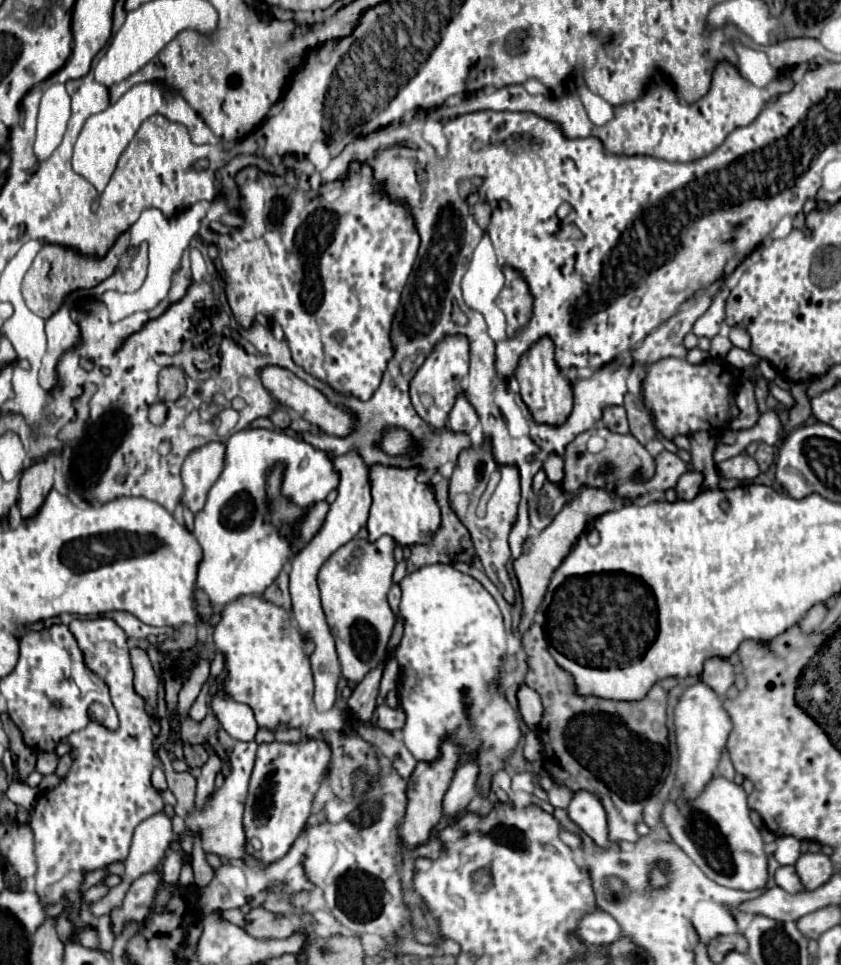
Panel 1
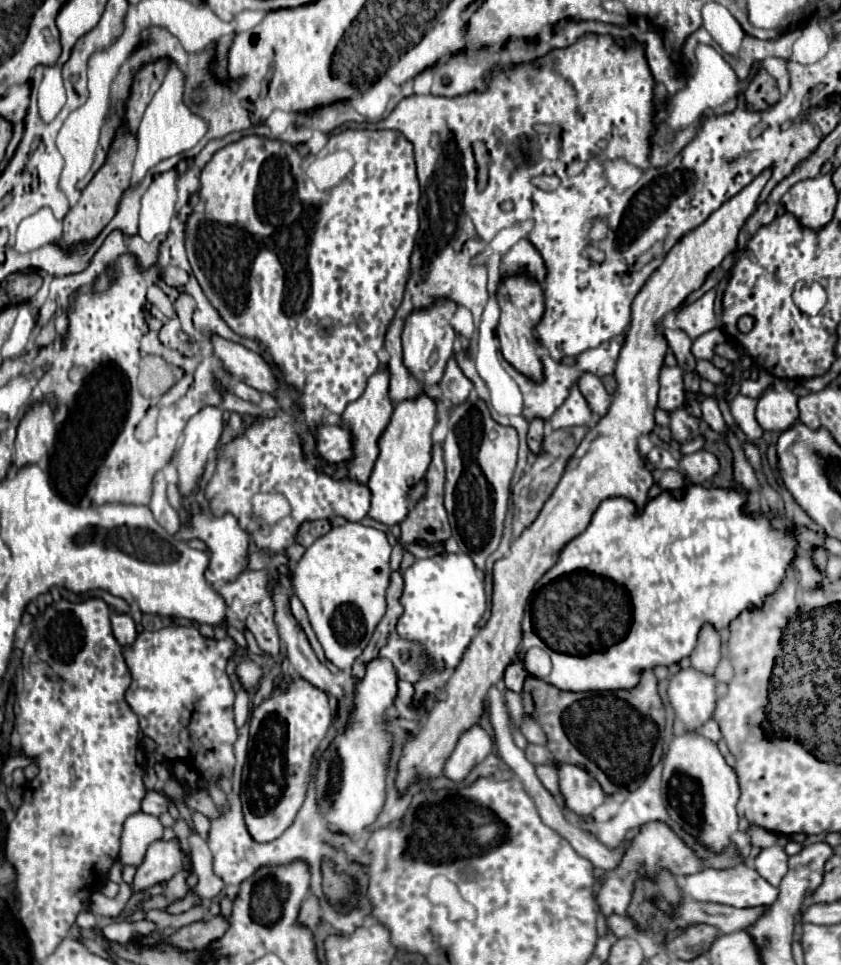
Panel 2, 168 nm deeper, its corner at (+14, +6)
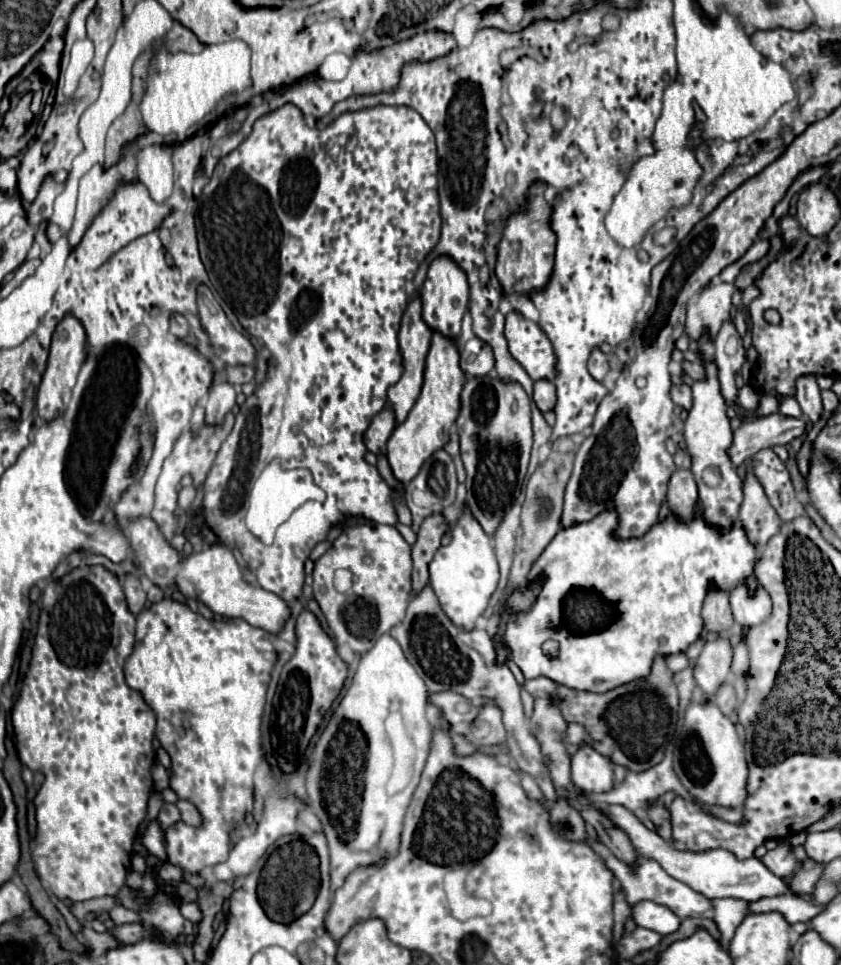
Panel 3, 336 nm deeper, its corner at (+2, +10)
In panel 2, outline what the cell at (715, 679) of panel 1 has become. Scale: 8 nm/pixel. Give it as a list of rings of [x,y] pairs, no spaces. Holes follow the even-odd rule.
[[[705,623],[699,631],[699,641],[691,653],[691,665],[695,669],[701,669],[703,673],[713,673],[719,659],[721,659],[719,631],[711,623]]]

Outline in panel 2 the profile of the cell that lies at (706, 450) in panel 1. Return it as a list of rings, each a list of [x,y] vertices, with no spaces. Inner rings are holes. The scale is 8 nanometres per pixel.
[[[683,407],[675,409],[669,413],[669,427],[671,427],[671,433],[673,437],[679,441],[679,443],[685,443],[685,441],[691,441],[695,435],[699,435],[699,419],[689,415]]]

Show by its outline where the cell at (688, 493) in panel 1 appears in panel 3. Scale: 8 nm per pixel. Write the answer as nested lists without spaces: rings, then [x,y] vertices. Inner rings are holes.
[[[771,413],[767,417],[747,421],[733,433],[729,459],[733,467],[739,467],[747,457],[753,457],[759,449],[773,447],[773,445],[787,445],[803,431],[805,431],[803,419],[783,417],[779,413]]]

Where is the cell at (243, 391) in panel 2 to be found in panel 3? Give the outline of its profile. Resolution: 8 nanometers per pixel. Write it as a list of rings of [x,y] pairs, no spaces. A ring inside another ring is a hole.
[[[225,367],[227,381],[233,385],[243,385],[249,381],[255,381],[255,369],[253,367]]]

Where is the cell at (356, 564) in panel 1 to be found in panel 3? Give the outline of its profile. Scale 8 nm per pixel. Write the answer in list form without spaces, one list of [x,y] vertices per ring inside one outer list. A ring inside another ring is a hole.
[[[371,521],[343,529],[341,535],[331,543],[331,547],[315,561],[313,567],[313,595],[327,619],[329,629],[333,631],[335,643],[349,645],[359,655],[367,653],[381,635],[389,633],[389,629],[405,617],[409,593],[411,593],[411,547],[401,537],[401,533],[391,525]],[[337,569],[349,569],[353,573],[353,585],[345,593],[337,593],[333,587],[333,573]]]

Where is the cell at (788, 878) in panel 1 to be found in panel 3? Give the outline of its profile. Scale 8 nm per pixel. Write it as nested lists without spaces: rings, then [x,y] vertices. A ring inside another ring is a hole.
[[[779,841],[779,845],[761,859],[769,871],[773,871],[777,877],[789,877],[797,869],[797,859],[793,853],[793,845],[789,841]]]

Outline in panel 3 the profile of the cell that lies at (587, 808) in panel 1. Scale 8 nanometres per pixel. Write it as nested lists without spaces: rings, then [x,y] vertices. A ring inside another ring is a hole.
[[[579,747],[571,757],[571,779],[577,789],[589,793],[605,793],[615,787],[613,765],[591,747]]]

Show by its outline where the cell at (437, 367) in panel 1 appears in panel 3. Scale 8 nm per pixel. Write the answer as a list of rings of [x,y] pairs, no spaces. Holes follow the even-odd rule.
[[[437,257],[427,273],[425,285],[419,293],[421,297],[421,305],[423,305],[423,321],[425,325],[429,325],[429,329],[441,329],[441,333],[445,333],[445,337],[461,337],[461,321],[463,315],[467,313],[469,307],[469,285],[467,285],[467,277],[465,273],[459,269],[459,265],[455,261],[451,261],[449,257]]]

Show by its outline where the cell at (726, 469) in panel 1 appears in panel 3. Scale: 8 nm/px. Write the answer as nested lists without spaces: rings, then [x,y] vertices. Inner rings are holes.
[[[683,361],[683,363],[681,363],[681,367],[683,367],[683,369],[685,369],[685,373],[687,373],[689,377],[693,377],[695,381],[703,381],[703,379],[705,379],[705,369],[703,369],[703,365],[701,365],[699,361],[695,361],[695,363]]]

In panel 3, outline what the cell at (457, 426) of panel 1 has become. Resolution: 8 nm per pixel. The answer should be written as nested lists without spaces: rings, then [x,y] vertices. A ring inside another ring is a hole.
[[[473,337],[461,347],[461,369],[467,377],[483,377],[493,371],[493,353],[487,343]]]

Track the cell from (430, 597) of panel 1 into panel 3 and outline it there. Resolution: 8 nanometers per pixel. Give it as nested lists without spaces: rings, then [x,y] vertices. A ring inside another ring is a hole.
[[[463,509],[461,519],[455,523],[455,527],[449,529],[449,533],[451,543],[441,547],[429,563],[429,587],[435,591],[435,597],[441,609],[445,609],[449,621],[465,631],[473,631],[475,621],[487,609],[489,599],[499,583],[499,567],[493,553],[493,541],[483,533],[481,525],[467,509]]]

